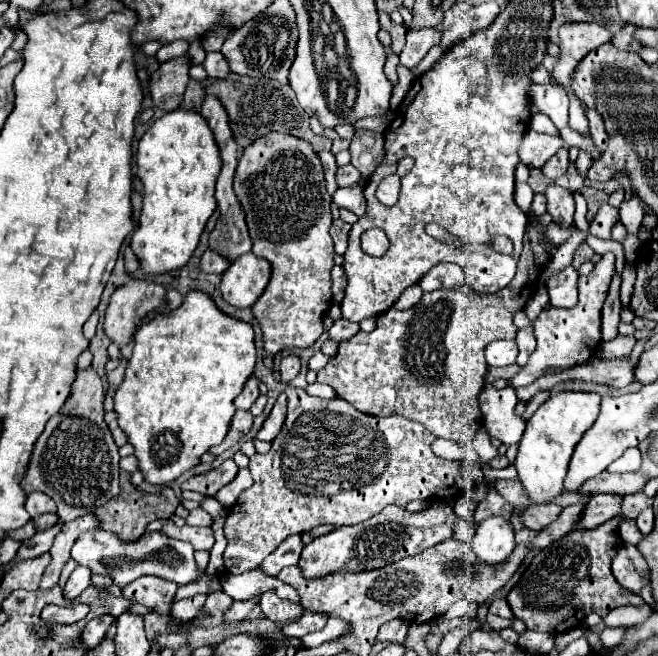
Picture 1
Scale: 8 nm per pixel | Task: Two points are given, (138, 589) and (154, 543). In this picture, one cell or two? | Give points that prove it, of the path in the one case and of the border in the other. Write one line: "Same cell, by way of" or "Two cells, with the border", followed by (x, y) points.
Two cells, with the border (121, 587), (126, 586), (126, 583), (133, 582), (134, 579), (140, 578), (142, 575), (158, 576), (169, 582), (176, 582), (178, 586)

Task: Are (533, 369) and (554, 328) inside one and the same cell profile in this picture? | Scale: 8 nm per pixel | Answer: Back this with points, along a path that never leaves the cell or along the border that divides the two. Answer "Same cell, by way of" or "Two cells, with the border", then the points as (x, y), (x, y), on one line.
Same cell, by way of (555, 347), (562, 337)

